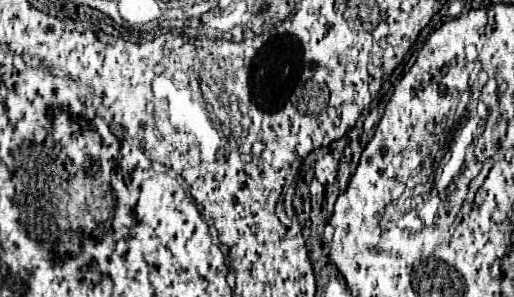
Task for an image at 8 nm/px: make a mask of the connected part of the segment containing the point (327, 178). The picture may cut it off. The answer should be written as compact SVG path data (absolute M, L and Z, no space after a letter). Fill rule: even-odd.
M328 153L328 155L324 155L322 159L316 161L314 171L316 171L316 179L318 179L322 185L330 185L330 183L334 183L334 179L336 179L338 161Z

